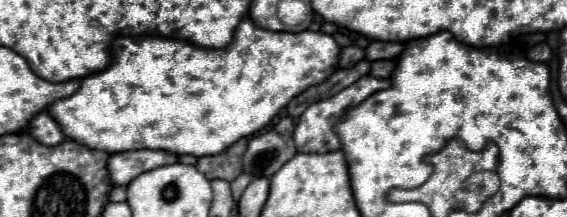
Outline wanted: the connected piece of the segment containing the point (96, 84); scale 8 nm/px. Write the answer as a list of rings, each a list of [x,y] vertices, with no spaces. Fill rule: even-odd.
[[[248,17],[240,22],[232,42],[223,51],[221,49],[201,49],[201,47],[195,47],[195,45],[185,43],[185,41],[163,39],[163,37],[115,37],[111,47],[115,47],[115,45],[119,45],[119,53],[113,57],[109,67],[99,71],[99,73],[93,73],[93,75],[85,77],[81,81],[81,87],[71,97],[59,99],[51,105],[51,109],[47,109],[49,115],[59,123],[59,127],[65,133],[67,139],[71,139],[75,143],[81,143],[89,149],[101,149],[105,153],[119,153],[119,151],[131,151],[131,149],[163,149],[163,151],[169,151],[169,153],[195,155],[195,157],[217,155],[217,153],[225,151],[229,145],[233,145],[235,141],[239,141],[241,137],[249,137],[249,135],[259,133],[265,125],[269,125],[273,121],[273,117],[281,111],[281,107],[285,107],[295,95],[299,95],[301,91],[305,91],[311,85],[317,85],[317,83],[325,81],[337,69],[337,57],[339,57],[339,51],[341,51],[331,35],[317,33],[317,31],[273,33],[273,31],[265,31],[265,29],[255,27]]]

